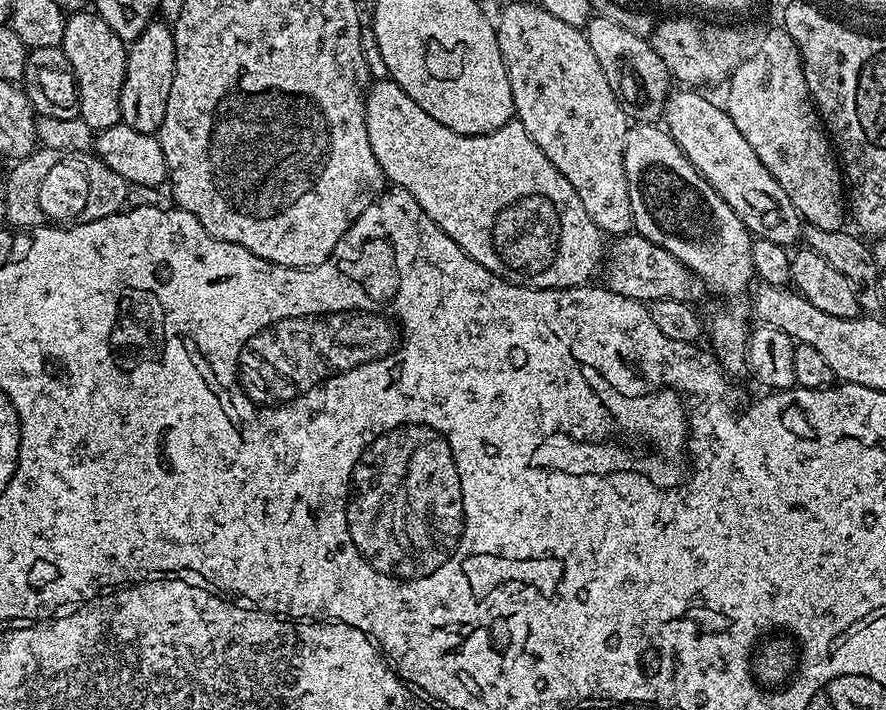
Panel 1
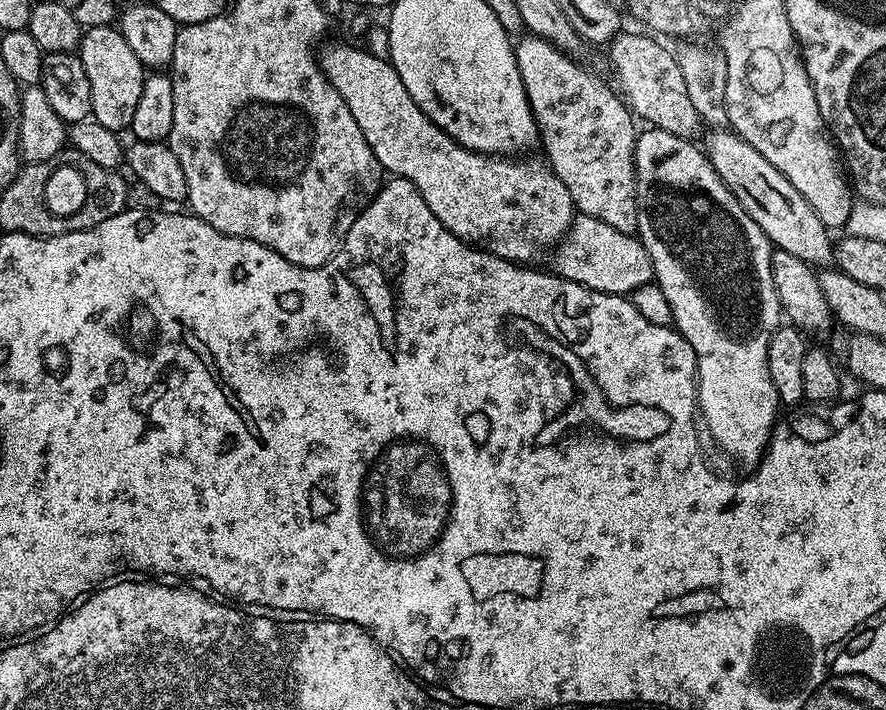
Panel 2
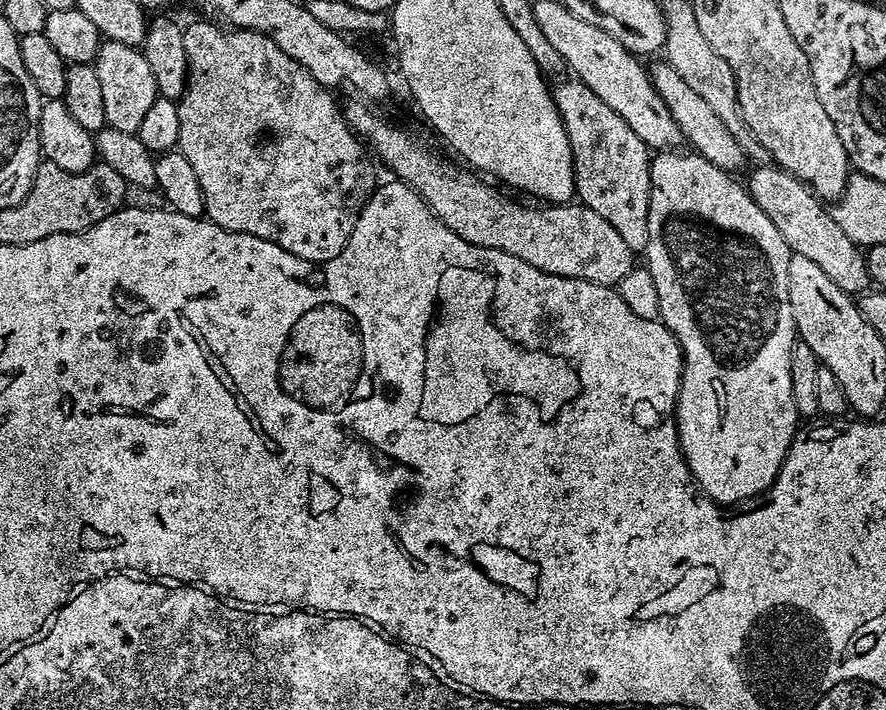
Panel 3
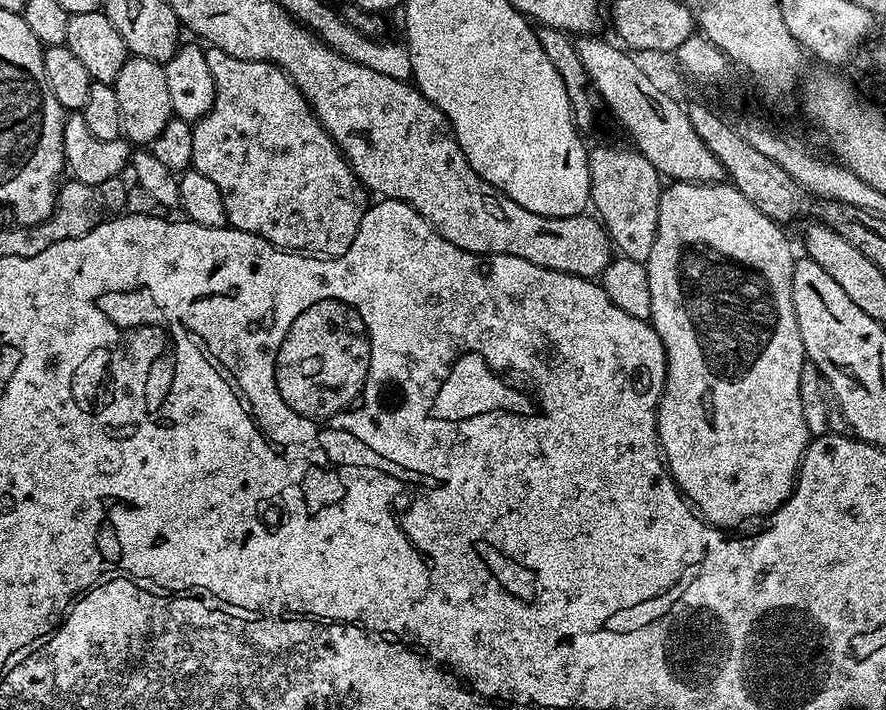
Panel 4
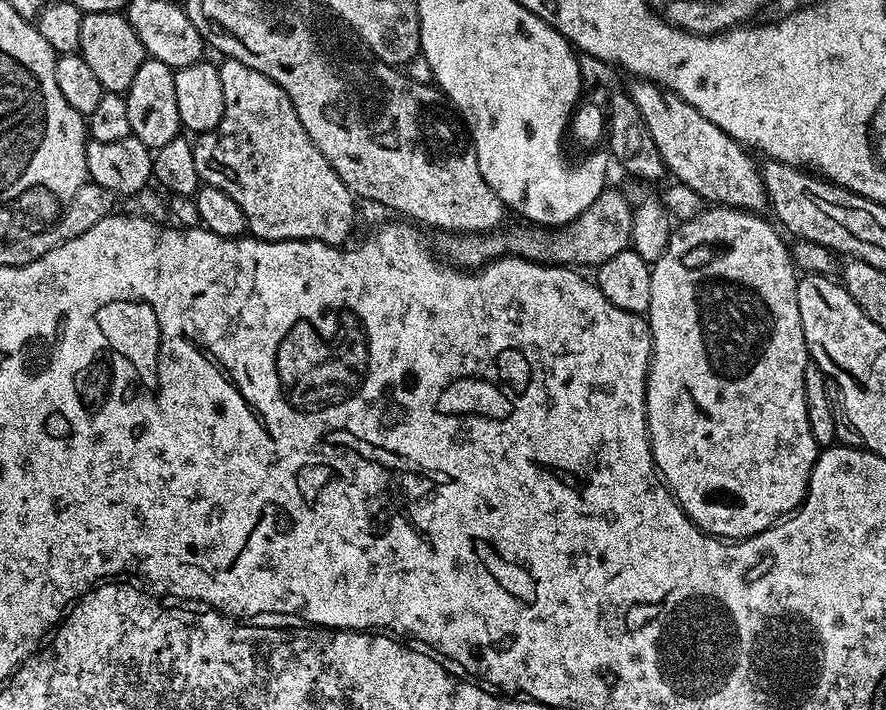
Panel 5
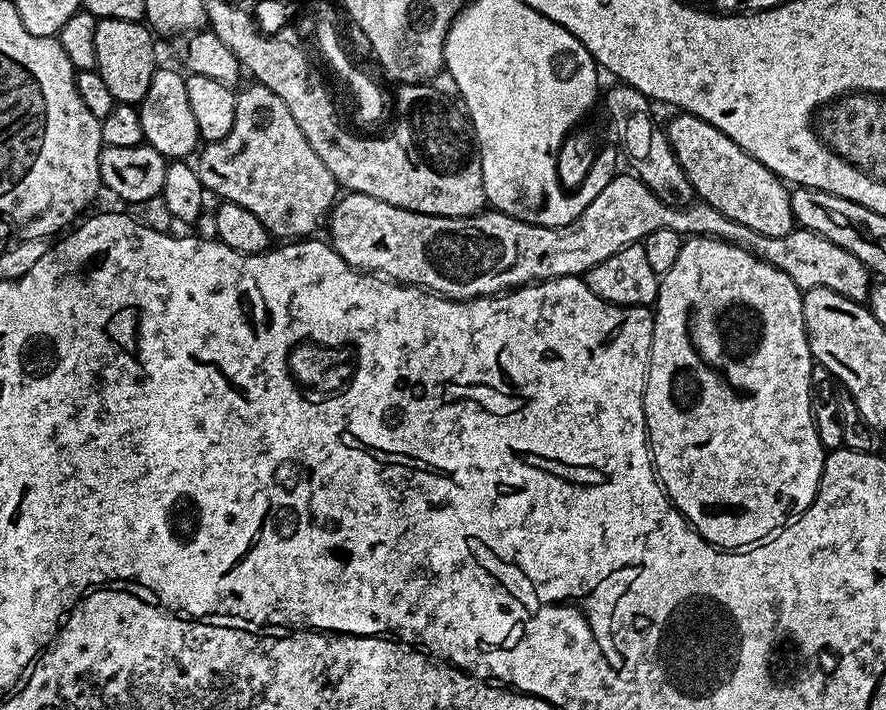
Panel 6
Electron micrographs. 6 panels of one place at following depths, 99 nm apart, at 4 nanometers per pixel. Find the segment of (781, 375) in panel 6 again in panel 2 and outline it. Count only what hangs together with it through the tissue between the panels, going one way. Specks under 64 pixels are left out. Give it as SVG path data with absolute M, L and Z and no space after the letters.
M649 127L641 131L636 138L636 201L638 202L639 229L638 239L644 244L644 248L650 254L654 283L666 294L666 302L670 302L672 321L677 332L690 342L690 346L696 355L696 390L698 393L698 412L708 423L708 432L716 439L716 444L728 456L733 456L740 464L745 464L745 469L751 470L760 463L765 452L768 451L768 443L772 440L772 429L778 423L776 415L782 411L782 405L778 398L778 390L774 388L774 382L770 378L770 366L768 365L768 351L772 335L782 324L782 309L778 290L774 286L774 270L772 269L772 254L774 246L766 238L762 226L746 214L746 210L734 198L734 194L718 178L714 166L709 162L707 155L695 148L692 140L683 140L674 134L670 134L661 128Z

